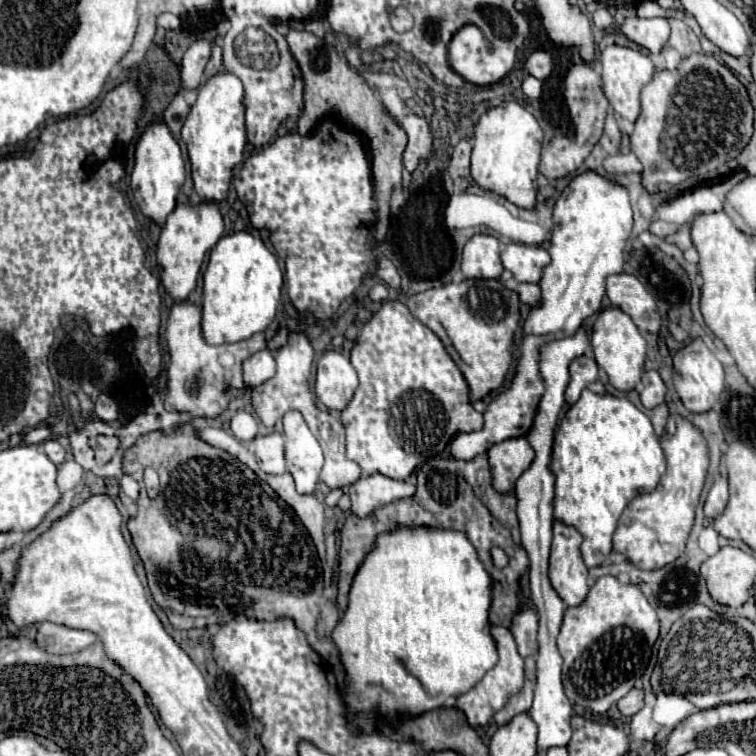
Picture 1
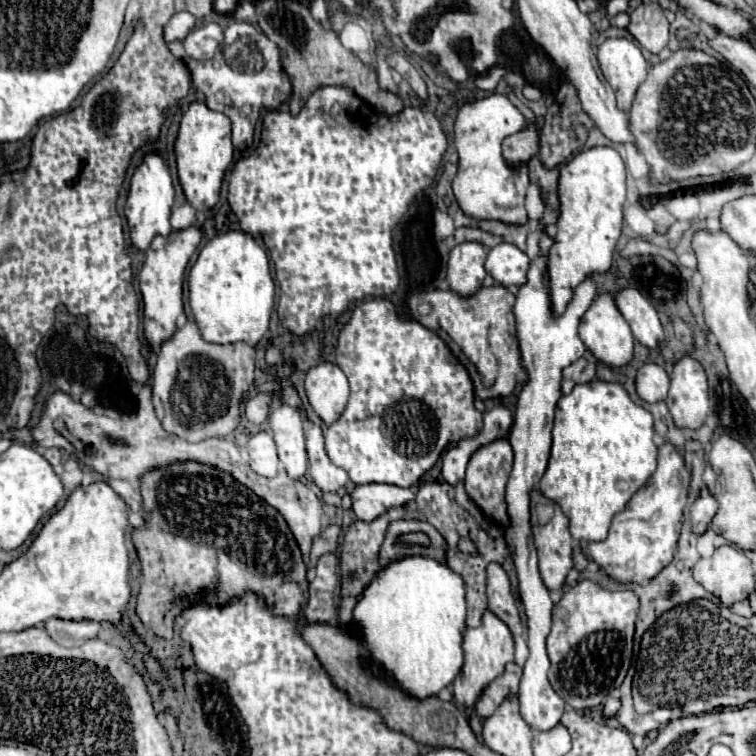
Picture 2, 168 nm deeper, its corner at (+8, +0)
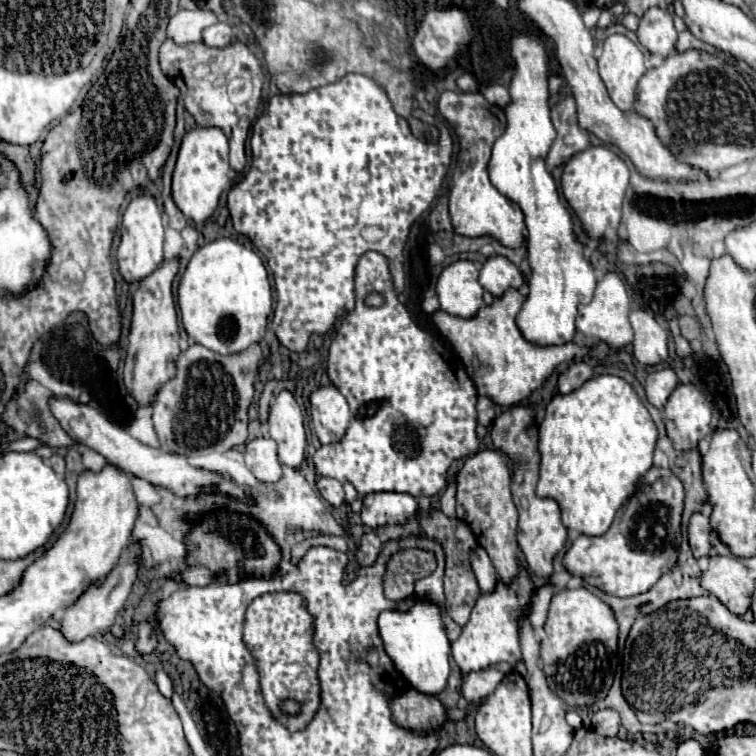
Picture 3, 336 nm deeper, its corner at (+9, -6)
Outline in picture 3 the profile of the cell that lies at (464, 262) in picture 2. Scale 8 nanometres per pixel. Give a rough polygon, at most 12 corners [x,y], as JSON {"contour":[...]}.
{"contour":[[446,266],[436,284],[440,310],[472,318],[484,306],[478,266]]}

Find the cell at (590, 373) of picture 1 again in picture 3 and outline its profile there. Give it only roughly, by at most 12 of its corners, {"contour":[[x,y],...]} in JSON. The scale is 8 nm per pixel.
{"contour":[[584,362],[570,364],[560,374],[562,394],[580,388],[592,368]]}

